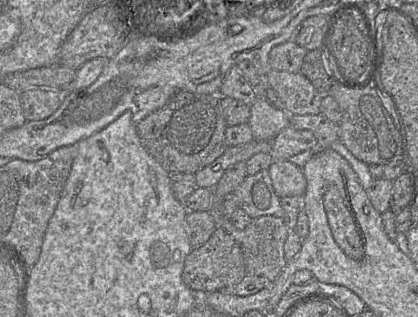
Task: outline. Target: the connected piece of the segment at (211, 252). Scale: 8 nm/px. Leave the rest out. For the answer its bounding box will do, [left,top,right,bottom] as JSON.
[182,228,247,292]

